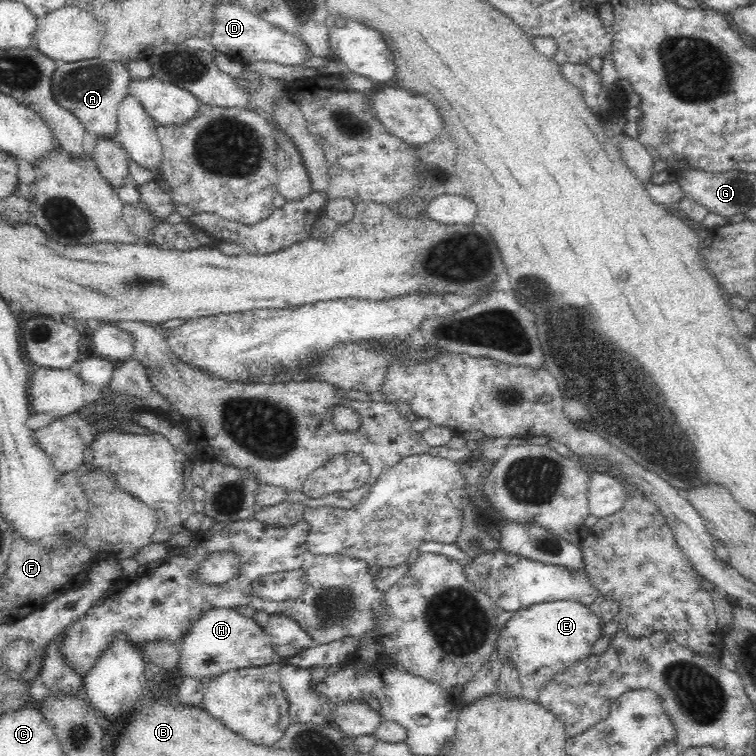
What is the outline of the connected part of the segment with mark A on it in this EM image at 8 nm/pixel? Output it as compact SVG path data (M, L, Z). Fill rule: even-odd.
M100 58L56 63L51 76L54 100L62 108L74 114L88 132L113 140L113 134L118 128L119 104L127 95L127 88L132 80L127 63L103 61Z

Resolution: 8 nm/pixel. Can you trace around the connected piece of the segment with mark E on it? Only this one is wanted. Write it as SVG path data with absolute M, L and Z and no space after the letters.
M556 600L532 605L515 611L514 615L499 629L495 644L495 657L502 663L514 664L518 671L522 687L532 687L540 690L546 687L558 673L575 666L578 662L592 655L592 645L600 638L600 626L604 622L595 612L590 612L588 606L573 600Z

